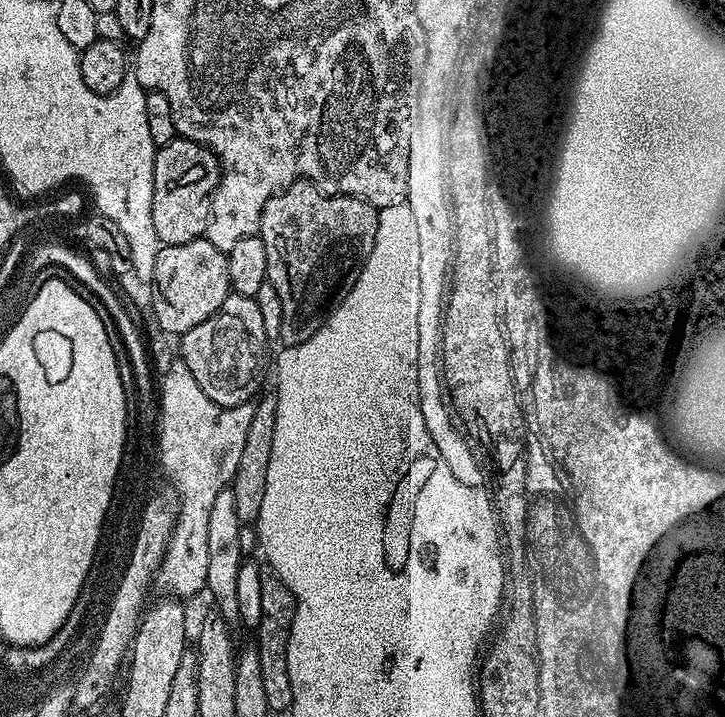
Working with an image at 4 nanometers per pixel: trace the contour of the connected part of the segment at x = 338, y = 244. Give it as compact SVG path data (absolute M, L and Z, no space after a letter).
M295 180L290 187L269 198L262 210L259 235L266 246L267 283L278 290L282 298L282 330L279 343L287 346L301 344L324 325L331 312L346 298L346 294L358 282L358 274L374 250L374 238L378 234L380 213L370 202L357 196L329 196L310 180Z

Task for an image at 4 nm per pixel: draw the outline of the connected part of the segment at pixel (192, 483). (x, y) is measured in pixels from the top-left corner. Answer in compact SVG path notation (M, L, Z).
M176 358L170 370L158 384L159 399L159 467L172 479L178 497L176 525L172 528L172 537L166 546L164 560L160 563L160 571L156 574L155 583L172 598L185 598L203 593L208 586L206 566L210 550L206 546L206 526L210 523L210 510L214 507L214 498L222 489L229 487L236 477L238 462L242 462L242 446L246 446L246 433L250 431L250 422L254 419L254 407L223 408L218 406L194 382L194 374L186 370L186 366Z

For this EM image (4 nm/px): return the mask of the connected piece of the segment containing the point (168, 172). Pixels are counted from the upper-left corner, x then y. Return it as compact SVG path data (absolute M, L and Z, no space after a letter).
M177 138L159 145L154 158L154 227L161 245L199 240L212 219L212 195L220 181L220 160L206 146Z

